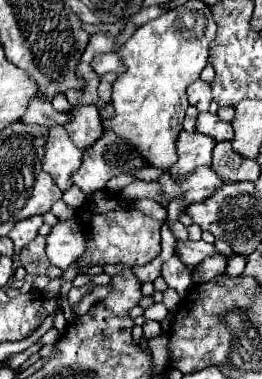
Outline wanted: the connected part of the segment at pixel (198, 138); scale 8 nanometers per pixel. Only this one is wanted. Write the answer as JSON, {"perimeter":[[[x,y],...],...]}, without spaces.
{"perimeter":[[[181,131],[177,135],[177,153],[179,161],[169,169],[175,179],[185,179],[187,173],[197,169],[199,165],[211,165],[211,151],[215,141],[203,133],[187,133]]]}

